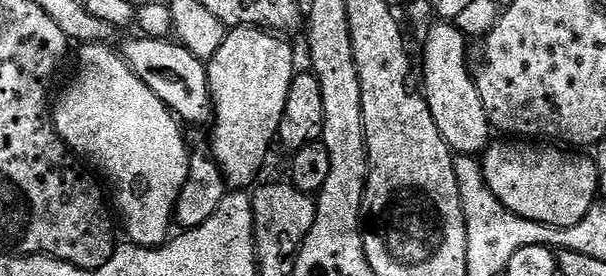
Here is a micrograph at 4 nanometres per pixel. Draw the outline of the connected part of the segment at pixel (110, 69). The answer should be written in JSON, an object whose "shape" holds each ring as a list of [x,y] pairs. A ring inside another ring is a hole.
{"shape":[[[87,44],[80,50],[79,75],[53,106],[55,130],[74,157],[84,158],[103,173],[122,233],[124,230],[134,245],[158,248],[172,233],[175,201],[191,170],[191,154],[179,131],[180,123],[131,71],[118,49]]]}

